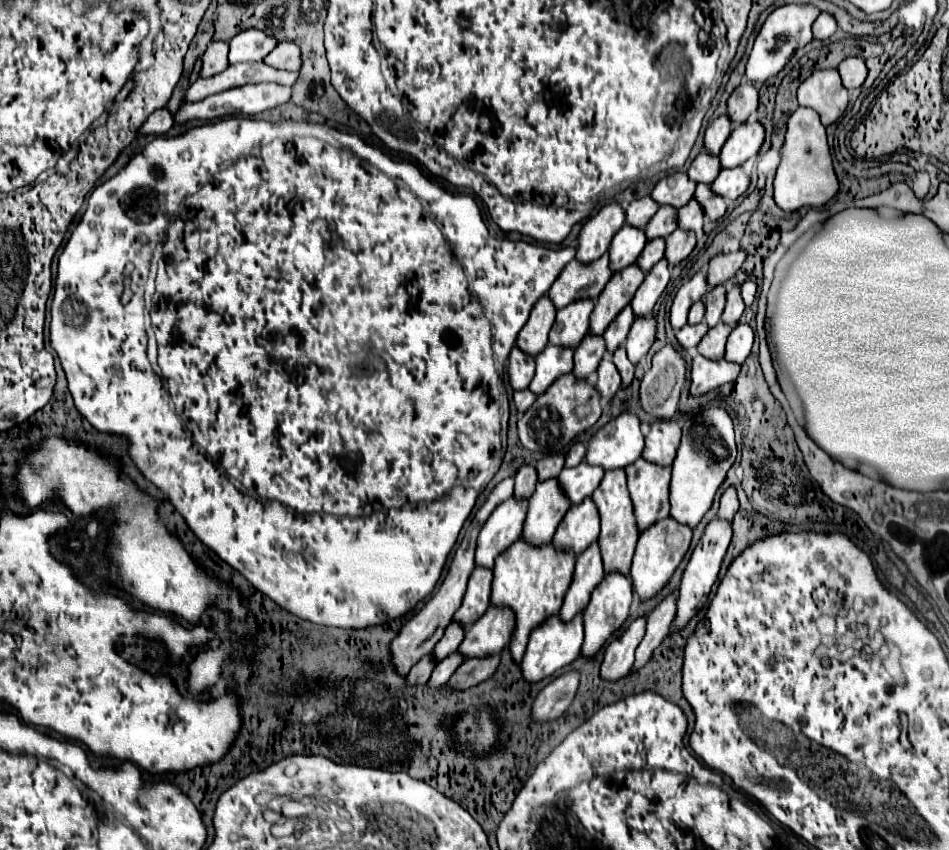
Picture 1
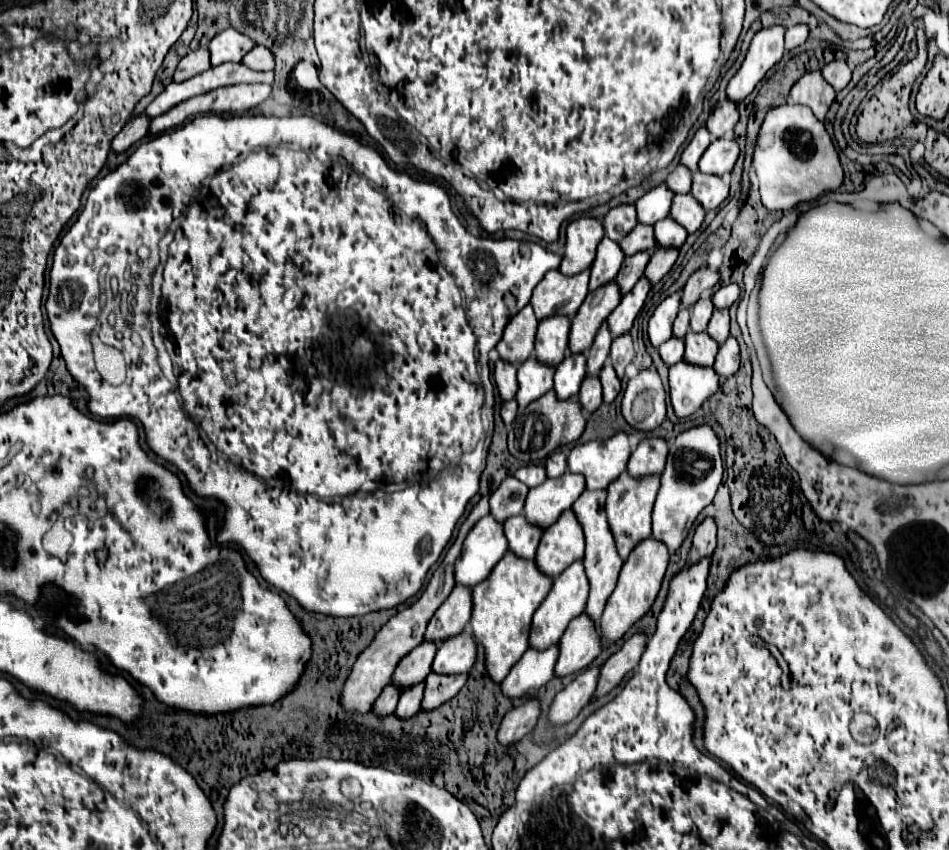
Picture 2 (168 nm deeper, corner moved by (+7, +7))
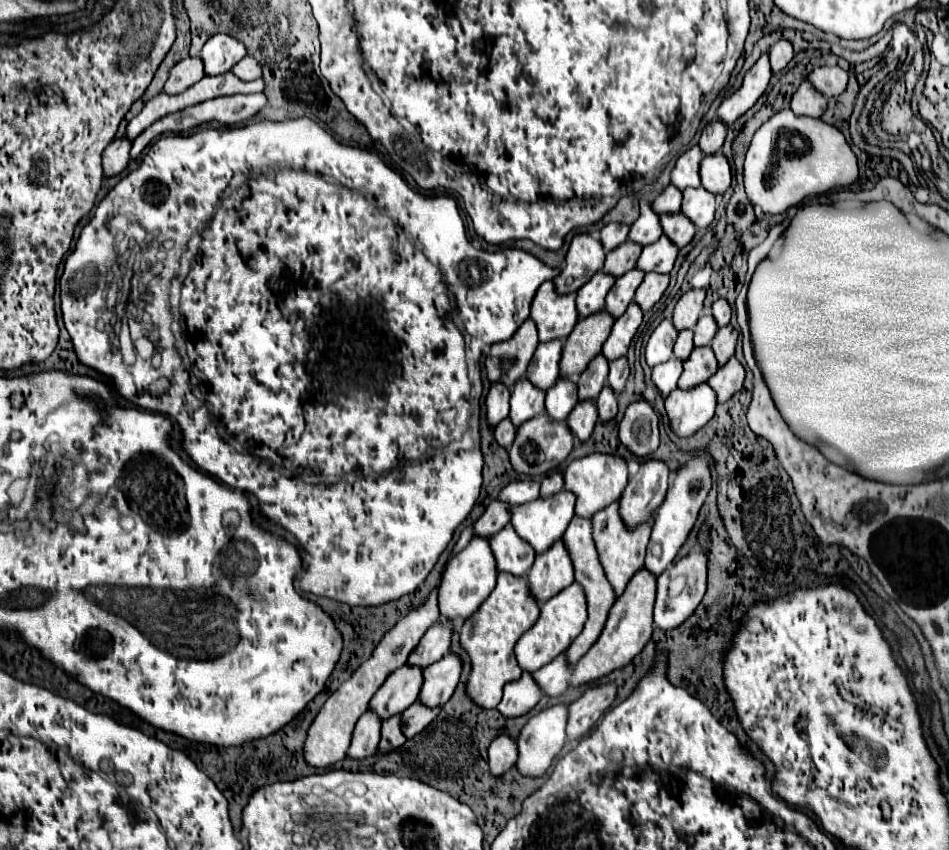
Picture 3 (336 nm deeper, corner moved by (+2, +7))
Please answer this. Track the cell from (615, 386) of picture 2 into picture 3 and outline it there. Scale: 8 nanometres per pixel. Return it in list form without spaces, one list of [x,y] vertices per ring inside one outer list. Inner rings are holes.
[[[607,387],[597,397],[595,405],[597,405],[597,413],[599,413],[599,421],[601,423],[607,423],[607,421],[611,421],[617,415],[617,399],[611,393],[611,389],[607,389]]]

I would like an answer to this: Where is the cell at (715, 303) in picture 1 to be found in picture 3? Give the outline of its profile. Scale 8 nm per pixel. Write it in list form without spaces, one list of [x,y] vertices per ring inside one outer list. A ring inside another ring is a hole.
[[[711,313],[701,315],[693,331],[695,331],[695,347],[711,345],[711,339],[713,339],[715,333],[717,333],[717,325],[715,325],[715,319],[711,317]]]

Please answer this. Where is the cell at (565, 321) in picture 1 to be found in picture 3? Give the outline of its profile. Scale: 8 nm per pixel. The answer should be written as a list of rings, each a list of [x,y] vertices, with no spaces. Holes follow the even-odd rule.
[[[561,341],[541,343],[527,367],[525,377],[541,391],[547,391],[555,385],[559,377],[559,359],[561,359]]]

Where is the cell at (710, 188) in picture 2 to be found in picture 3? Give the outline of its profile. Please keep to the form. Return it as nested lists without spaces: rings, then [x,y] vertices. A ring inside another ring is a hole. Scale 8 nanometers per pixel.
[[[703,187],[699,189],[685,189],[683,191],[683,203],[681,203],[681,213],[691,219],[691,223],[697,229],[705,229],[711,225],[713,215],[717,207],[717,197],[707,193]]]

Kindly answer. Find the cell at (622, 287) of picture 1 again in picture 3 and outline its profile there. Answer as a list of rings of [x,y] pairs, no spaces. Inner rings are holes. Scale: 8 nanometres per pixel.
[[[607,311],[599,313],[599,317],[587,317],[587,321],[579,321],[573,333],[567,337],[559,361],[559,377],[561,379],[577,379],[589,361],[601,353],[603,341],[609,337],[613,319],[607,317]]]

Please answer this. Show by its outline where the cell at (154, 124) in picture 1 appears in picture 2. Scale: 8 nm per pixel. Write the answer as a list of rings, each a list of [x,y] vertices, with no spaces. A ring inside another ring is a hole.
[[[144,113],[130,119],[126,123],[126,127],[122,129],[122,133],[118,133],[118,137],[112,141],[112,151],[126,151],[130,145],[134,145],[136,141],[144,139],[150,133],[150,117],[146,117]]]

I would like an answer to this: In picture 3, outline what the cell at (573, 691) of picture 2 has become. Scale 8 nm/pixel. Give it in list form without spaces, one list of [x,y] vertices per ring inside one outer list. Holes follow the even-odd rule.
[[[567,705],[549,707],[549,709],[541,711],[539,715],[531,717],[527,721],[527,725],[521,729],[521,733],[517,737],[519,757],[517,757],[517,763],[515,763],[517,771],[523,777],[537,779],[537,777],[543,777],[547,773],[553,759],[559,755],[559,751],[563,749],[563,745],[567,741],[567,737],[565,737],[565,721],[567,721]]]

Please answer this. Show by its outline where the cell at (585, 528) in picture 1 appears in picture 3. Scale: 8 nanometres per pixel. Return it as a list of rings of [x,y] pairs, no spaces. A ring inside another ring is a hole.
[[[557,541],[549,549],[549,553],[539,555],[527,575],[529,593],[537,605],[549,601],[571,583],[573,583],[571,559],[567,557],[567,551],[563,549],[561,541]]]

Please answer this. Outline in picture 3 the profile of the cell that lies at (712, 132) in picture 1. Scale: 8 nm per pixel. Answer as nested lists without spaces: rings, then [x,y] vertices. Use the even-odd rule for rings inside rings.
[[[691,147],[689,151],[685,151],[677,163],[675,163],[675,169],[671,171],[671,183],[677,187],[677,189],[687,189],[687,187],[701,187],[701,181],[699,181],[699,163],[701,163],[703,155],[699,153],[699,147]]]

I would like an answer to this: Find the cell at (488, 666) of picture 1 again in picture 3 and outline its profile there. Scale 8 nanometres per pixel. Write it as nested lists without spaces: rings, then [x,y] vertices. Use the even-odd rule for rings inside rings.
[[[415,701],[415,705],[407,707],[403,713],[401,713],[401,729],[403,729],[403,735],[407,739],[413,739],[417,733],[421,733],[437,715],[439,715],[441,707],[437,709],[427,709],[425,705],[419,705]]]

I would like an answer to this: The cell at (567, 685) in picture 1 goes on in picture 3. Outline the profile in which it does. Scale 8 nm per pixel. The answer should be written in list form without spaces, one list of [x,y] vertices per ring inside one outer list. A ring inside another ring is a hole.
[[[499,737],[489,747],[489,771],[493,777],[501,777],[515,765],[515,739]]]

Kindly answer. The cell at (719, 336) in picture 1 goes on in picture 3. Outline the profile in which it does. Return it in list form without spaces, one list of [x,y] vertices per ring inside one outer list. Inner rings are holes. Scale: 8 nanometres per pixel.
[[[711,347],[693,349],[689,361],[683,363],[683,375],[679,379],[679,389],[693,389],[709,381],[709,377],[713,377],[717,369],[719,365],[715,361],[715,355],[711,353]]]

